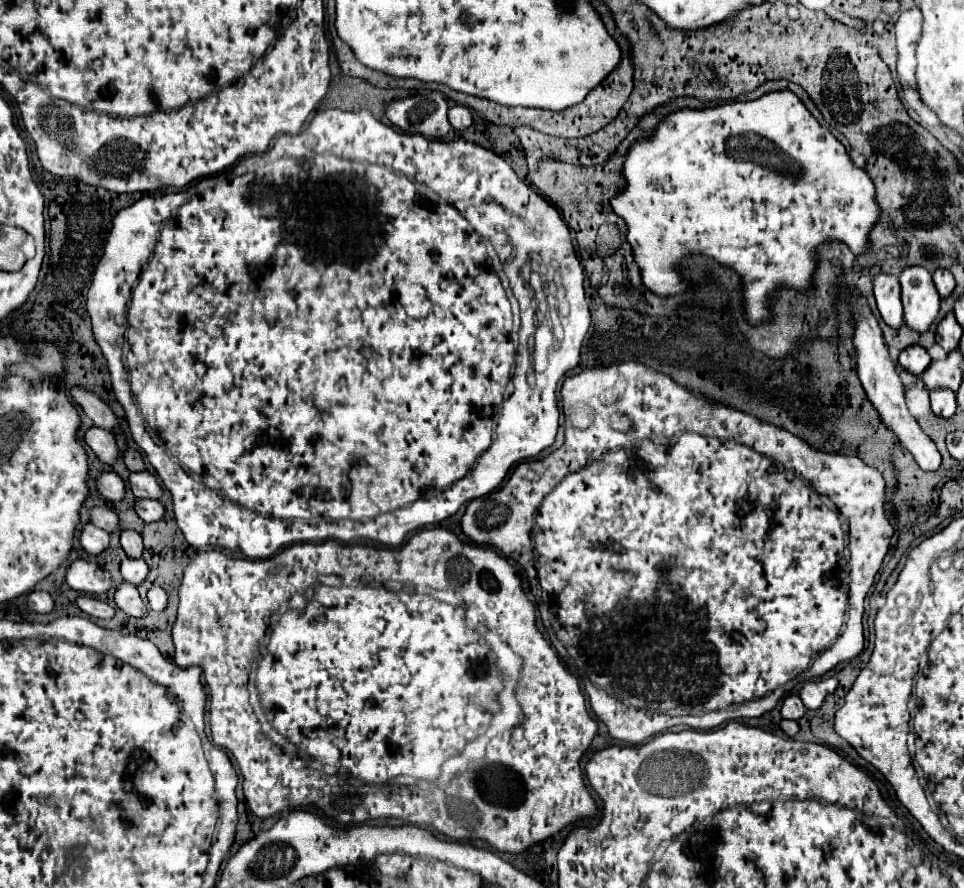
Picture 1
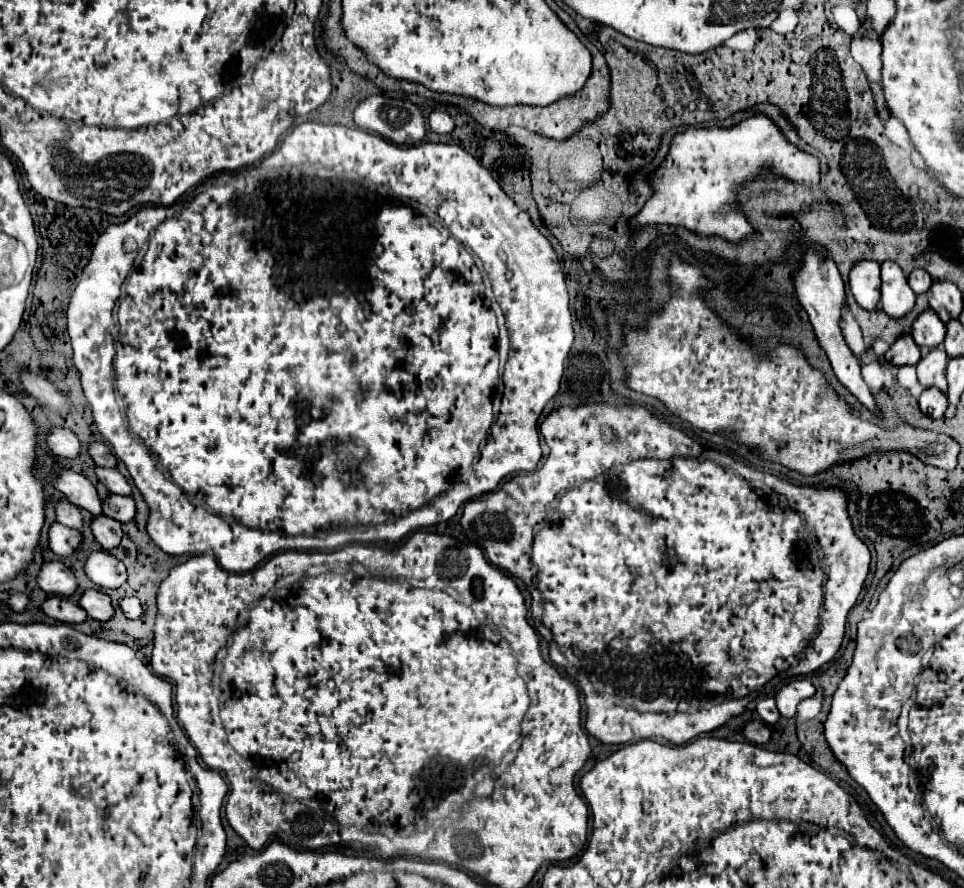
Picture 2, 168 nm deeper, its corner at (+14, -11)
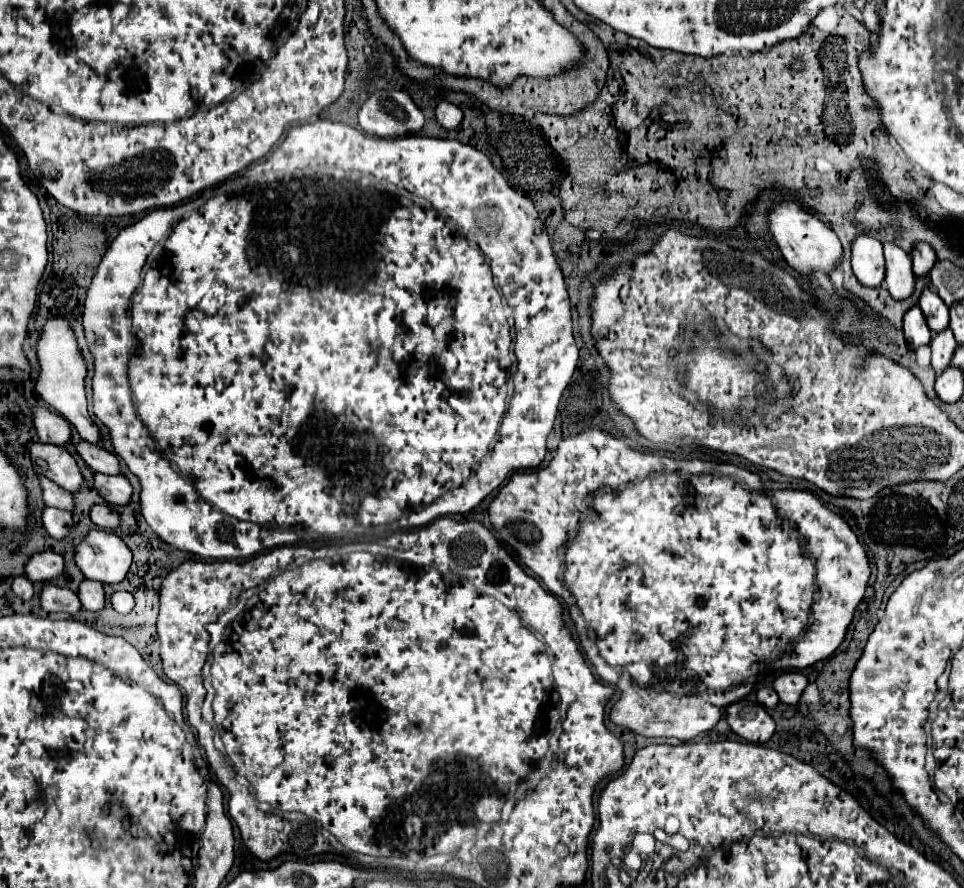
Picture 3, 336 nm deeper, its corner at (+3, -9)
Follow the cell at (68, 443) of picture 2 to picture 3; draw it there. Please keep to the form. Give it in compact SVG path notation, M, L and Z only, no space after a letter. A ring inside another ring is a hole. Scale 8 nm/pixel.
M31 407L31 419L43 443L65 445L71 439L71 425L61 415L45 407Z

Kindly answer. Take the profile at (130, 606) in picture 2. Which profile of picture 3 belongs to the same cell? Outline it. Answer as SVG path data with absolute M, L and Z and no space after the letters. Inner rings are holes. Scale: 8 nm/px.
M115 591L111 595L111 607L117 611L117 613L129 613L133 607L135 607L135 599L131 593L127 591Z

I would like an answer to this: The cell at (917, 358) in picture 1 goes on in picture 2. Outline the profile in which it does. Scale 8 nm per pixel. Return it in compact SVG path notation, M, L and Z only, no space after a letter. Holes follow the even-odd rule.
M902 335L888 351L886 351L886 361L890 365L902 367L902 365L916 365L920 359L920 351L912 339L912 335Z

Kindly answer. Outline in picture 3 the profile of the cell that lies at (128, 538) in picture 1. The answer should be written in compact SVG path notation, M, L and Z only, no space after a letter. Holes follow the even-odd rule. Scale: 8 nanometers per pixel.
M93 505L91 521L101 529L115 529L119 525L119 515L107 505Z

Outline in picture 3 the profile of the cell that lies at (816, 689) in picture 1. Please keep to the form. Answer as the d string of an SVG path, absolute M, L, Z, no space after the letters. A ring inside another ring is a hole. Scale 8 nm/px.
M797 671L783 673L783 675L775 677L775 681L773 681L773 689L777 691L779 699L787 705L795 705L805 687L807 687L807 677Z

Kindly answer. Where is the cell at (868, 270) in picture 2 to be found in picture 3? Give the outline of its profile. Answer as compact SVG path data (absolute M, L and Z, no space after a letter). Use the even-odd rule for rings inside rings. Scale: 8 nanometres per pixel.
M859 235L851 243L851 265L855 277L867 287L879 287L885 279L883 245L869 237Z

